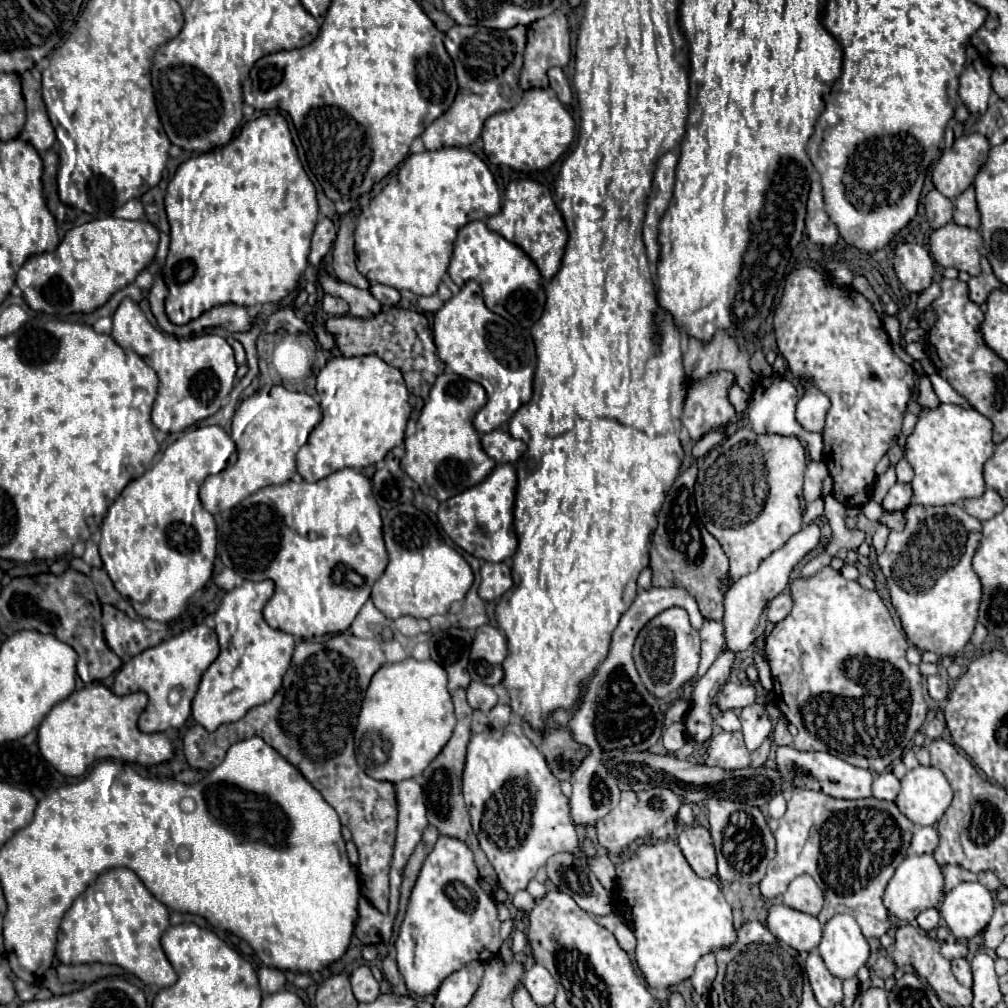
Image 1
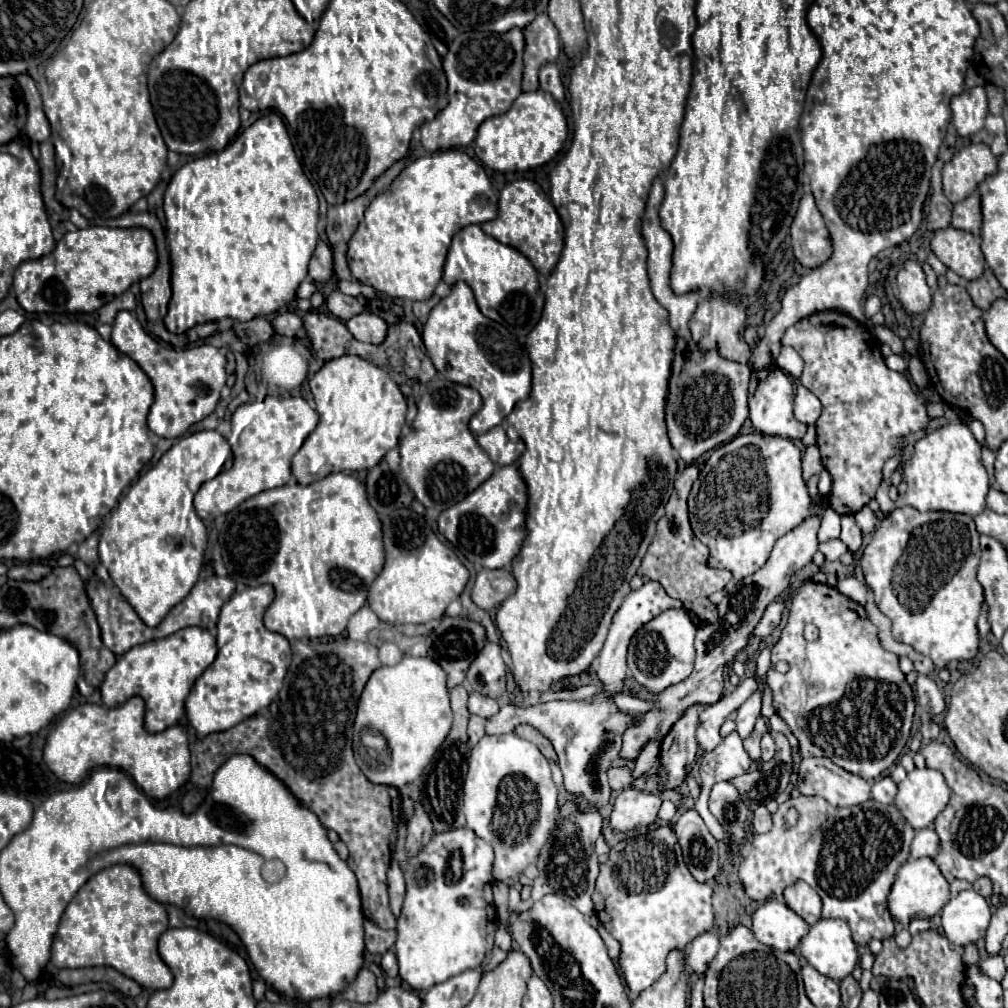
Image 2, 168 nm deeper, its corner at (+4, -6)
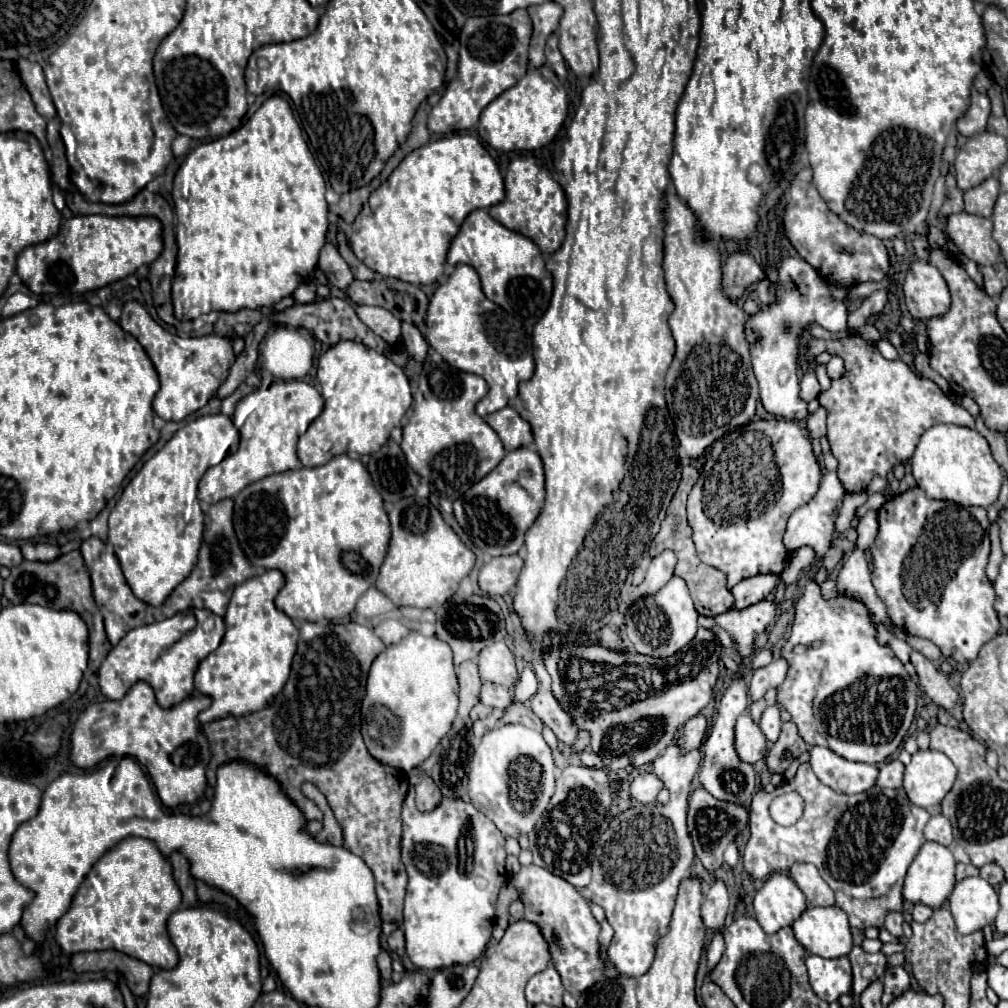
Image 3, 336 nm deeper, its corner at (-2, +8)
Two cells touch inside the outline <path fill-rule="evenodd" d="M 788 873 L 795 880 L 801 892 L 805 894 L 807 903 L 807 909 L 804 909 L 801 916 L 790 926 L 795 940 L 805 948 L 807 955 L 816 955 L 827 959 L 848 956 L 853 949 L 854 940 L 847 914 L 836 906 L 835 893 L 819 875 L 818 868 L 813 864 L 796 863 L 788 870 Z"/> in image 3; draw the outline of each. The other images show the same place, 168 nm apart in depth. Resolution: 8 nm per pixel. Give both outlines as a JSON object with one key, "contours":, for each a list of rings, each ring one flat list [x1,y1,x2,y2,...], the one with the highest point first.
{"contours":[[[796,863,790,870,791,878,795,880,801,892,805,894,808,908,829,907,836,905,835,893,829,884,819,875,818,868,813,864]],[[836,905,807,907,790,928,807,955,839,958,854,946,847,914]]]}

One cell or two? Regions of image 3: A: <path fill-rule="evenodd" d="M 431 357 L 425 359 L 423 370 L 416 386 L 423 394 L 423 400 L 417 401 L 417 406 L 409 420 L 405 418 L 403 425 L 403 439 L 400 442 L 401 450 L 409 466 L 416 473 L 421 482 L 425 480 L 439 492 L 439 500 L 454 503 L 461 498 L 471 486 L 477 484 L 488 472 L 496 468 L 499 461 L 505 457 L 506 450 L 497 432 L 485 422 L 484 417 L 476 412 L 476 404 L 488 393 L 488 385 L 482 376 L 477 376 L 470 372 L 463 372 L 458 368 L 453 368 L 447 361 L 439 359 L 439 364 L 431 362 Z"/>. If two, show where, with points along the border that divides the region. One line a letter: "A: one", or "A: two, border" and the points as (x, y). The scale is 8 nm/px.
A: one

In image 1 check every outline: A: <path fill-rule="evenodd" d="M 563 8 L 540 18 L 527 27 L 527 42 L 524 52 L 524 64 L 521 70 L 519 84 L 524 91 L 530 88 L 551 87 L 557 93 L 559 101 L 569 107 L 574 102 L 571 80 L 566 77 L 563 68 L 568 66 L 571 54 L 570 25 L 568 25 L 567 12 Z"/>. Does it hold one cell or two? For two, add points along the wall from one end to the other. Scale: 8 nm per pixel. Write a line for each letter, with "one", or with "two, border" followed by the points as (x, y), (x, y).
A: two, border (562, 68), (560, 66), (552, 66), (546, 72), (550, 86)

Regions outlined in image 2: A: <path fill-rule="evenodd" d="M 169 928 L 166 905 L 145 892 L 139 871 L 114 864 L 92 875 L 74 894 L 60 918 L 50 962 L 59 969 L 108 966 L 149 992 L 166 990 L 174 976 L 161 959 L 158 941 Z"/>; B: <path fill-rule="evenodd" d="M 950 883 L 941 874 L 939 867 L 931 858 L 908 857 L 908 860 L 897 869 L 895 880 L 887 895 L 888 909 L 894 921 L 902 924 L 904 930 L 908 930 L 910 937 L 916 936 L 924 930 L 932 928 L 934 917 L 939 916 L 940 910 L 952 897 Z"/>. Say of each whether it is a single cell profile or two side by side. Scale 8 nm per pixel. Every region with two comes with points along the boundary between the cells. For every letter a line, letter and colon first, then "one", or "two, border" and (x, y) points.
A: one
B: two, border (931, 921), (925, 917), (915, 917), (908, 924), (907, 929)

